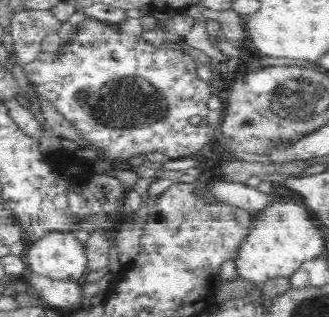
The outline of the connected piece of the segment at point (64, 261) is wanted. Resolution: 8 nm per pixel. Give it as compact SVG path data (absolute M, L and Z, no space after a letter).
M48 233L48 236L43 237L42 240L29 243L24 255L31 271L42 277L82 281L90 272L85 245L78 242L76 236L71 233Z

